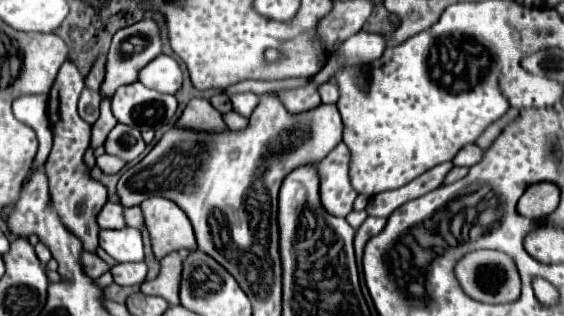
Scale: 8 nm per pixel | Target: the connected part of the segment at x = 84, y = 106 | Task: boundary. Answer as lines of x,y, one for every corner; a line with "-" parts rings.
83,89
81,99
79,99
79,115
81,119
85,119
87,123
95,123
99,119
99,103
101,103
101,95
99,93
91,93
91,89

